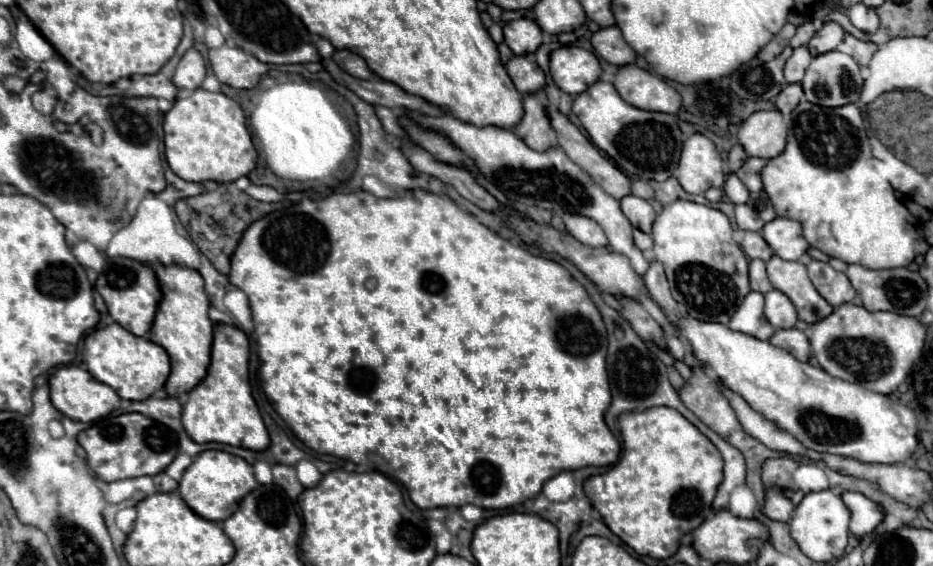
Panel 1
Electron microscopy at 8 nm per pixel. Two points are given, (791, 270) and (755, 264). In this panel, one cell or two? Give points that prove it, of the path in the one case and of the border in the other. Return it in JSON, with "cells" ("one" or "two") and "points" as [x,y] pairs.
{"cells":"two","points":[[766,262],[767,274],[773,288]]}

